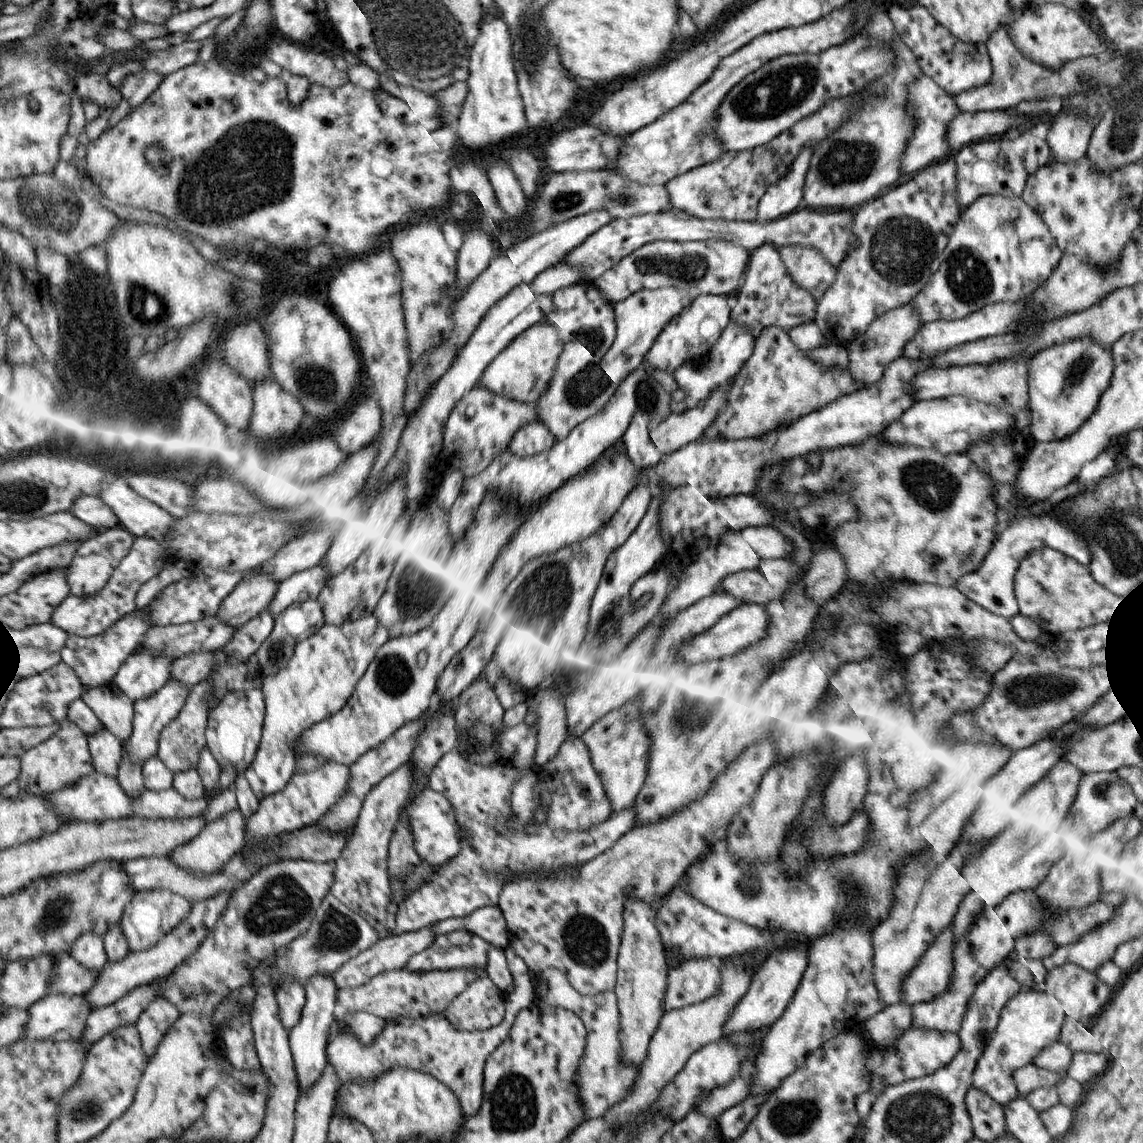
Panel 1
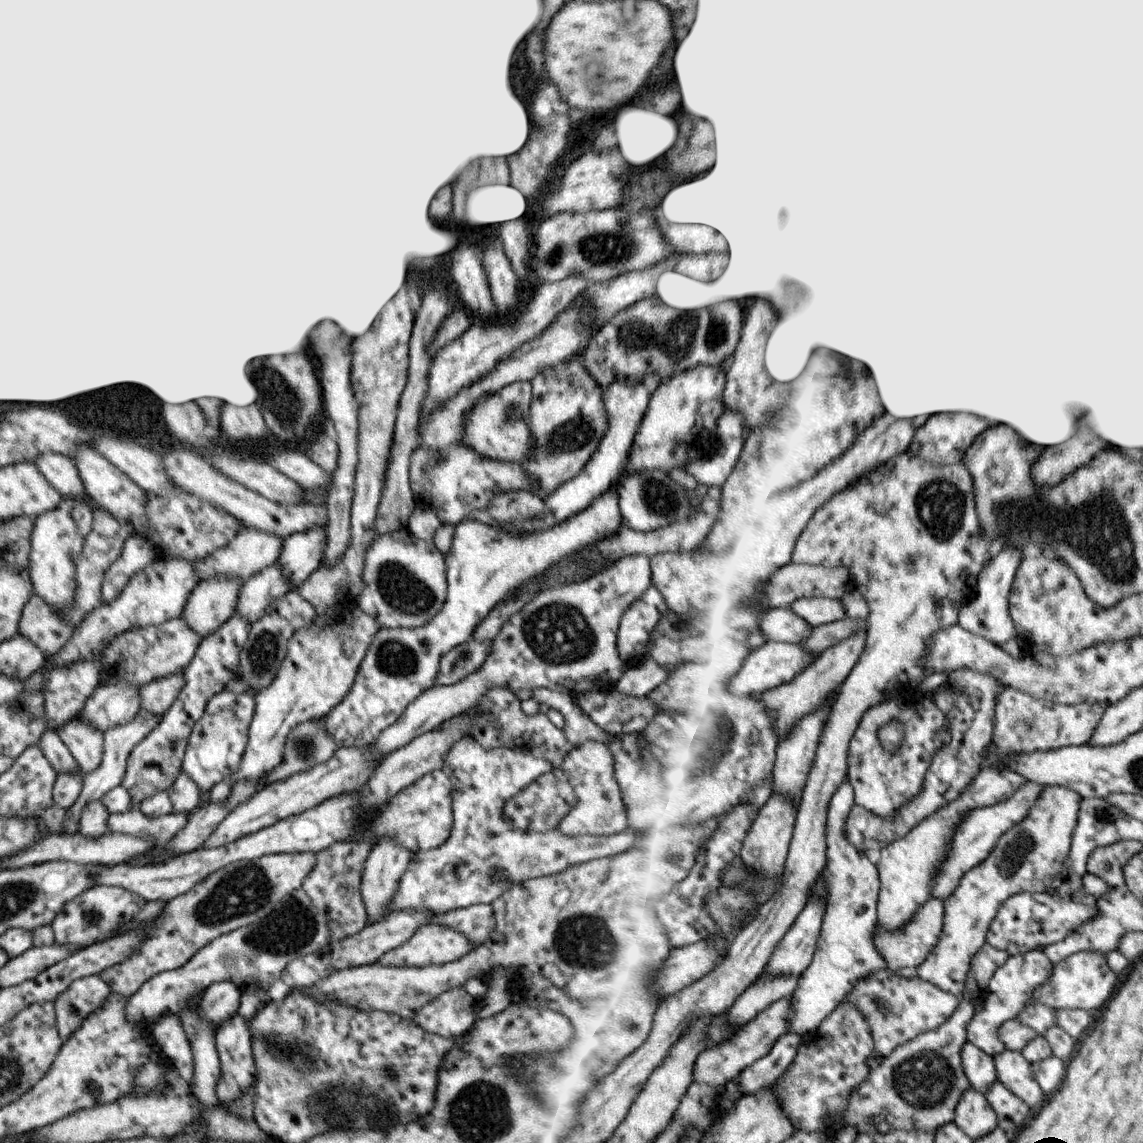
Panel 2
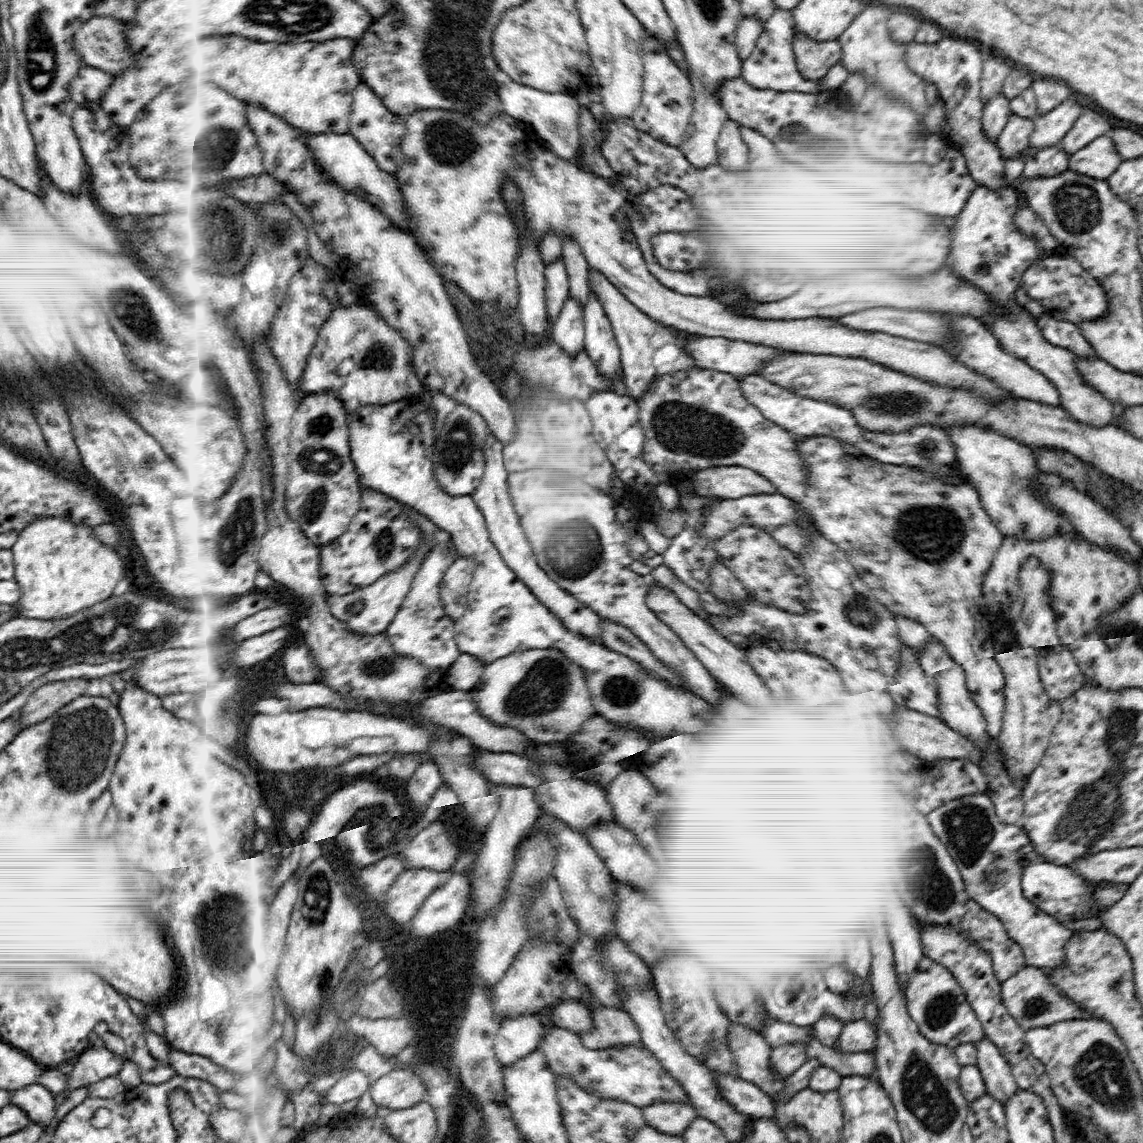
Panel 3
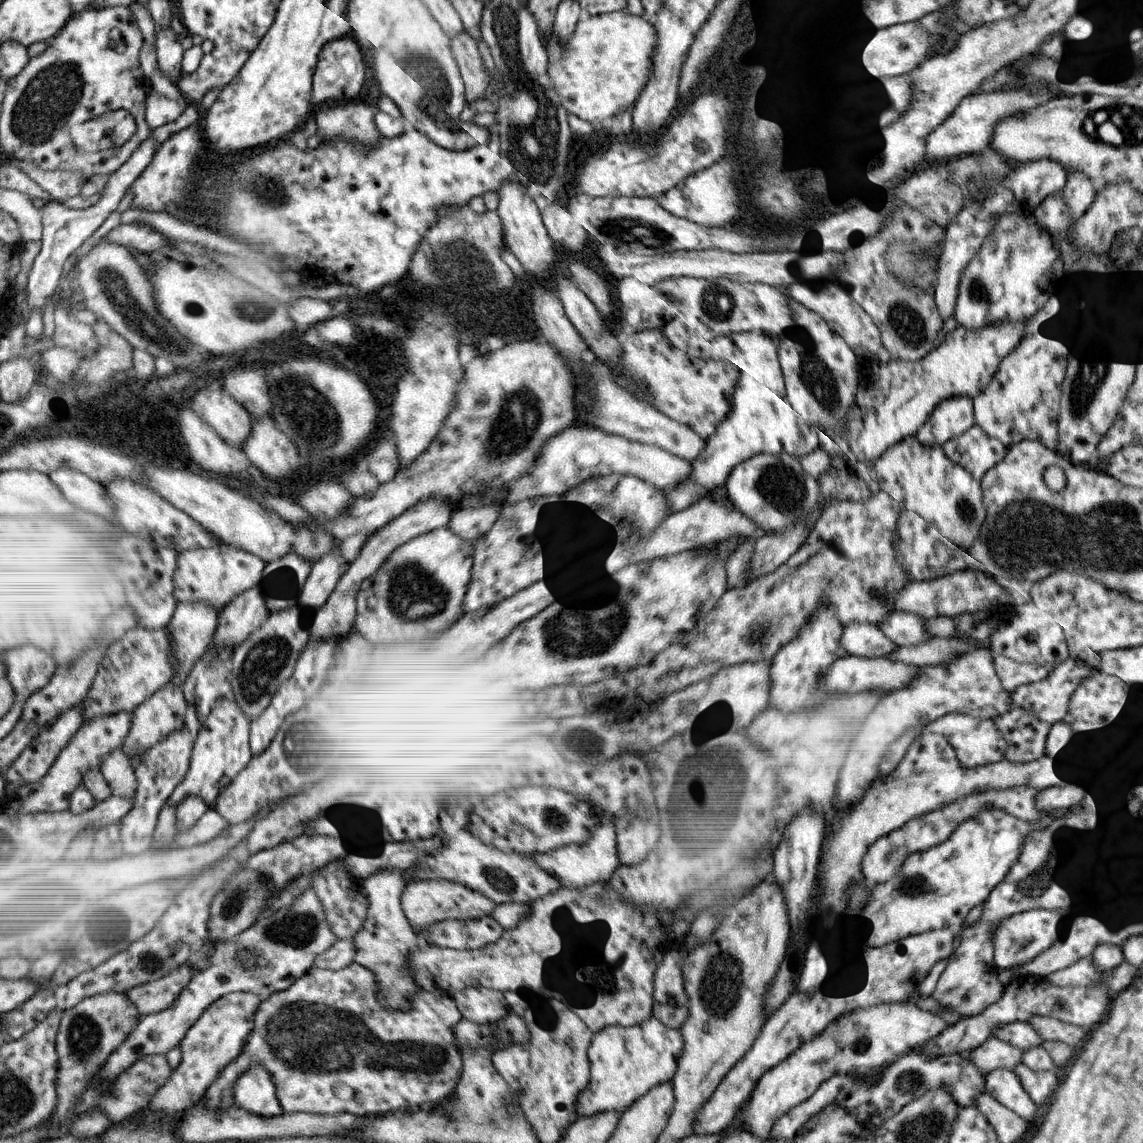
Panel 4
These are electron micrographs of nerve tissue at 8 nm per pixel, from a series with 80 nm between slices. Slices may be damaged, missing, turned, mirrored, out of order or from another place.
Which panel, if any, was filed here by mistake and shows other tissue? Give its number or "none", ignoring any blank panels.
none

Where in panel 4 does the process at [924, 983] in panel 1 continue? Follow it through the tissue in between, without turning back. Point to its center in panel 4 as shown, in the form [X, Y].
[906, 962]

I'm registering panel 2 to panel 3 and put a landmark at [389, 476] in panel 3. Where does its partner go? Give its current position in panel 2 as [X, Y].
[654, 425]

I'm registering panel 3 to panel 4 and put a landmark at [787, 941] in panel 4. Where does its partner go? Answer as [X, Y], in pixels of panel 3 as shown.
[848, 353]

